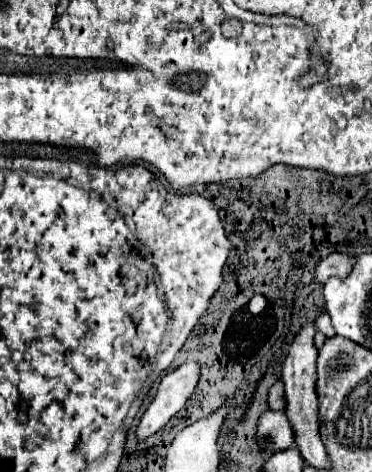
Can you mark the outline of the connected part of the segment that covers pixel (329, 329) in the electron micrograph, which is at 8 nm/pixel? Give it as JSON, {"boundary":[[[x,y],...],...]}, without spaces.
{"boundary":[[[323,313],[319,319],[317,319],[317,323],[315,323],[315,327],[327,337],[327,339],[331,339],[333,335],[335,335],[335,329],[333,329],[333,325],[331,325],[331,319],[329,319],[329,315],[327,313]]]}

